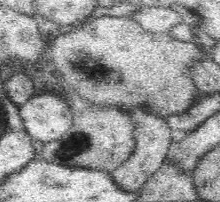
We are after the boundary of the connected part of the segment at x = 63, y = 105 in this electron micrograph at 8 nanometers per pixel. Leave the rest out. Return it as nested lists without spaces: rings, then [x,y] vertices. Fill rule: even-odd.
[[[51,91],[34,95],[19,108],[26,133],[39,142],[54,142],[73,126],[68,100]]]

